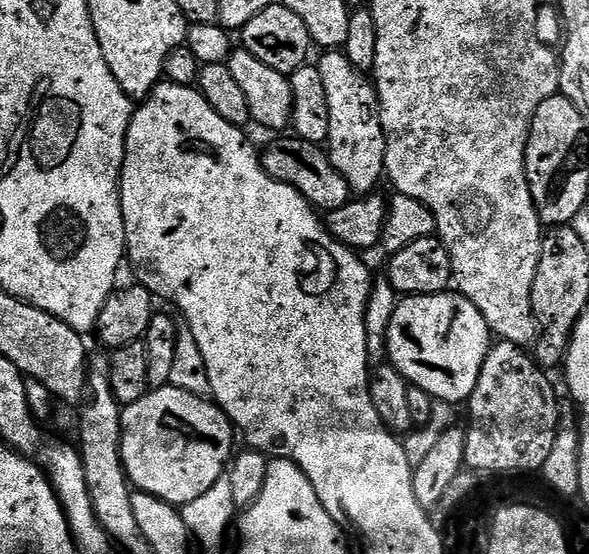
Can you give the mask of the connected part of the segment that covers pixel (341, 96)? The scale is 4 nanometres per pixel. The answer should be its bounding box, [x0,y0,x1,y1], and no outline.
[318,50,386,193]

